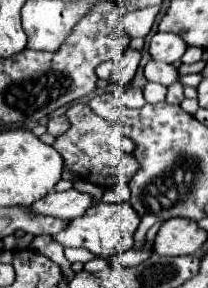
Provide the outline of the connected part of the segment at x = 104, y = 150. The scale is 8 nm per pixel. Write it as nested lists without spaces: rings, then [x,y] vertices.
[[[73,104],[65,112],[65,116],[69,118],[71,128],[65,134],[61,134],[53,144],[53,148],[59,150],[59,154],[65,160],[65,170],[77,174],[83,180],[89,180],[89,182],[101,186],[101,188],[107,188],[117,182],[127,184],[139,172],[139,162],[131,154],[125,154],[121,150],[123,132],[119,130],[119,126],[99,118],[89,108],[89,104]]]

